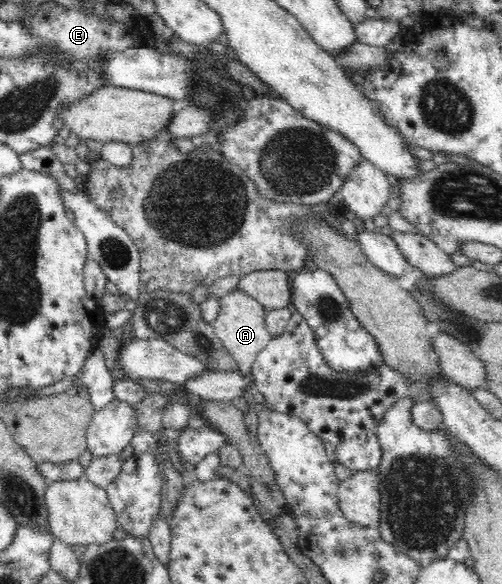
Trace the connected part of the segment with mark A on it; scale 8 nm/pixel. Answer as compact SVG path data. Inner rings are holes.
M236 291L220 299L220 312L213 323L214 333L220 339L222 345L228 350L232 359L236 361L239 372L246 379L254 379L251 368L258 354L271 342L272 336L267 329L266 314L267 311L254 298Z

